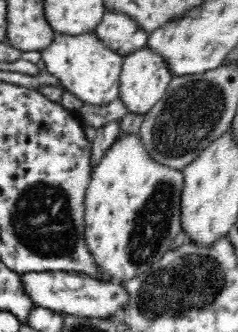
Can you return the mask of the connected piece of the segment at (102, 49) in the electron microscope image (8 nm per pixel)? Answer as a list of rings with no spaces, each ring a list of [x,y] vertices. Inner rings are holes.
[[[96,31],[70,35],[55,32],[54,39],[41,51],[41,59],[47,71],[62,80],[63,89],[70,90],[84,103],[104,109],[106,105],[119,98],[120,75],[124,56],[114,51],[98,37]]]

